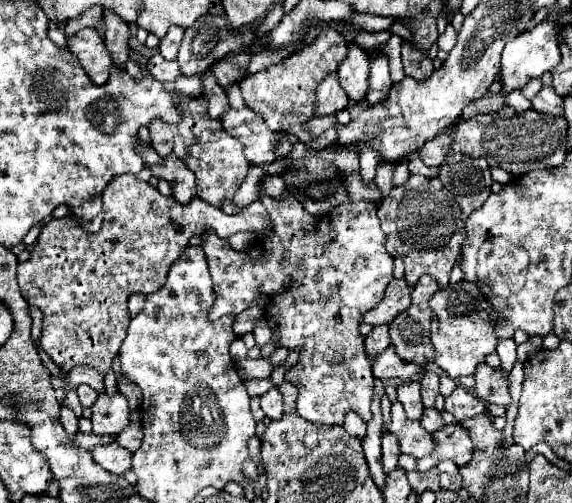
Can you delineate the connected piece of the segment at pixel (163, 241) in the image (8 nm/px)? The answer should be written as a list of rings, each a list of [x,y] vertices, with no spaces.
[[[123,174],[111,180],[103,192],[105,220],[99,234],[87,234],[77,226],[77,218],[55,218],[39,234],[31,258],[19,264],[17,282],[19,290],[31,306],[45,312],[41,346],[49,358],[63,370],[69,372],[75,366],[91,366],[101,374],[107,374],[113,358],[121,348],[121,340],[127,332],[127,300],[131,294],[151,294],[161,288],[167,278],[171,264],[183,254],[191,236],[197,236],[209,228],[217,232],[219,238],[231,238],[235,232],[263,234],[269,226],[267,210],[261,200],[249,204],[253,208],[243,208],[239,214],[225,214],[221,208],[207,204],[205,200],[191,200],[189,204],[179,204],[173,196],[161,196],[153,186],[137,180],[133,174]]]

